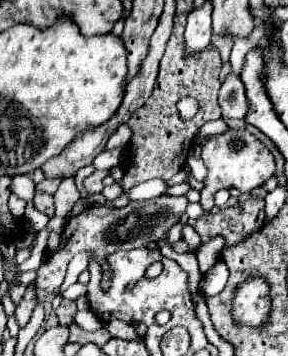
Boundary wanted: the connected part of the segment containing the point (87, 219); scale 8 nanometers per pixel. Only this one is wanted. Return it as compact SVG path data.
M161 195L161 197L149 199L149 201L129 201L125 207L89 207L89 209L85 209L81 215L67 221L67 225L61 233L61 241L59 241L57 261L43 261L43 265L37 270L35 279L37 289L43 289L47 293L59 293L61 283L65 279L67 265L77 253L87 253L89 261L99 261L101 265L105 265L107 255L111 255L119 249L149 247L149 243L153 243L165 257L173 259L175 251L171 249L165 235L175 223L179 223L187 205L189 205L189 201L183 195L181 197Z

